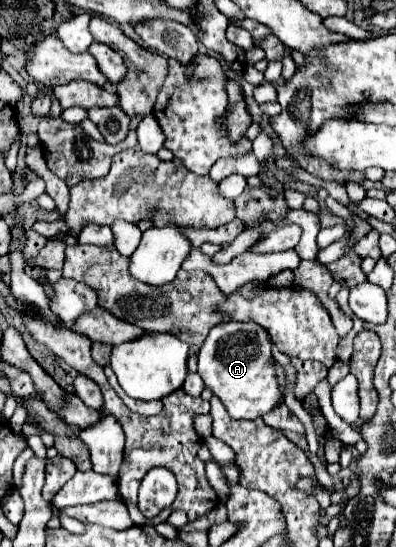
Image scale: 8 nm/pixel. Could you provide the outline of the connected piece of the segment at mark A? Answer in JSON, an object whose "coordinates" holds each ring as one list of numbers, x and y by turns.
{"coordinates":[[221,323,215,325,199,351,199,375,221,399,233,419,257,419,271,411,283,397,275,379,271,341,267,331,257,323]]}

